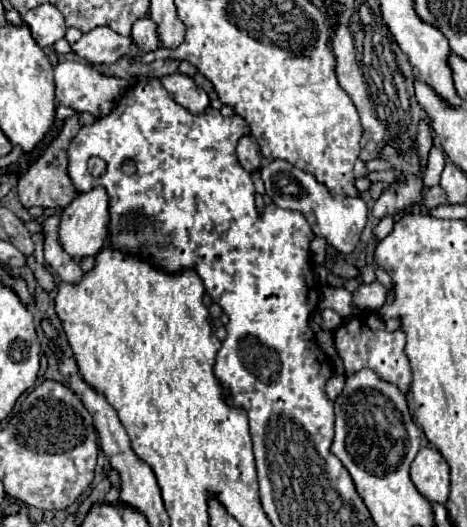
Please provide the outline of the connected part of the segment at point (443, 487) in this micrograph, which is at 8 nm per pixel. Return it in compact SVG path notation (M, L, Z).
M434 446L420 448L410 466L410 478L420 494L426 496L430 502L444 504L448 500L450 468Z

